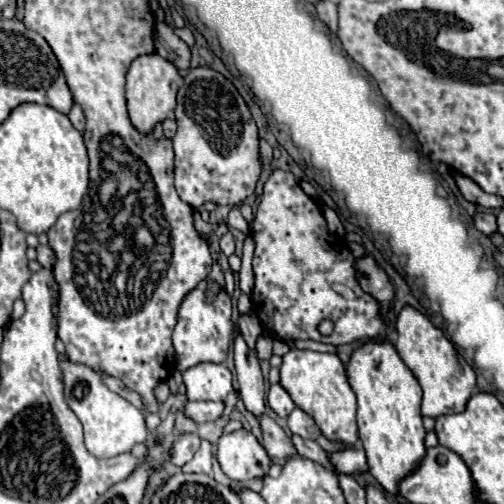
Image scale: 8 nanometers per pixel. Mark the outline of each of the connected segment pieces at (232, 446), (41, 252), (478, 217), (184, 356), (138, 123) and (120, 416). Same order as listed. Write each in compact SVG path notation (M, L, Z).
M246 429L222 435L216 443L216 457L222 471L240 483L246 483L254 477L264 477L270 469L268 453Z
M38 245L38 263L44 267L44 269L52 269L54 261L56 261L56 255L54 251L48 247L48 245Z
M476 213L476 215L474 215L474 225L476 225L478 231L482 231L482 233L486 233L486 235L498 229L498 227L496 227L496 217L494 217L494 213Z
M200 287L192 289L178 307L178 321L172 331L172 343L176 351L176 369L186 371L188 367L194 367L204 361L224 363L232 339L234 339L234 323L232 323L230 295L222 289L218 291L216 299L208 303L206 293Z
M156 53L142 55L130 65L130 71L126 77L126 107L128 107L132 125L142 135L150 135L156 123L162 123L170 115L170 111L174 111L178 79L180 79L180 73L176 71L176 67L172 67L172 63L168 63L166 59L160 59L160 55Z
M68 359L60 361L60 369L62 369L62 381L64 381L64 399L68 407L74 411L74 415L80 419L84 427L86 449L94 457L108 459L108 457L126 453L134 445L146 441L148 429L144 423L144 413L136 409L130 401L120 397L118 393L112 393L94 369L82 363L72 363Z

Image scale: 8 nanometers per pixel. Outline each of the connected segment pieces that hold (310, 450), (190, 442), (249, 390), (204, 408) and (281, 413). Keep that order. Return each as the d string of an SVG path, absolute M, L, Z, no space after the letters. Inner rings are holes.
M292 435L290 441L296 447L296 451L298 451L300 457L312 459L312 461L316 461L316 463L320 463L320 465L324 465L326 469L332 471L332 467L328 467L328 459L324 459L324 449L316 441L306 441L300 435Z
M182 433L172 441L172 453L170 453L170 461L178 467L182 467L186 461L192 459L192 455L198 451L200 447L200 437L196 433Z
M238 335L234 339L234 365L240 385L240 395L248 411L252 411L256 417L264 413L264 379L258 365L258 357L244 339Z
M184 401L184 413L186 417L190 417L194 423L206 423L206 421L214 421L222 415L224 403L200 403L200 401Z
M272 385L270 387L270 391L268 391L268 405L282 419L288 419L288 415L294 409L292 399L290 399L290 395L286 393L286 389L282 385Z

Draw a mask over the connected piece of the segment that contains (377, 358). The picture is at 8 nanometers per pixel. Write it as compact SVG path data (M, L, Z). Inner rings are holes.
M368 341L352 351L346 365L348 383L358 399L358 437L368 455L370 473L392 495L396 495L396 479L404 479L424 457L424 427L420 415L422 389L388 341Z

